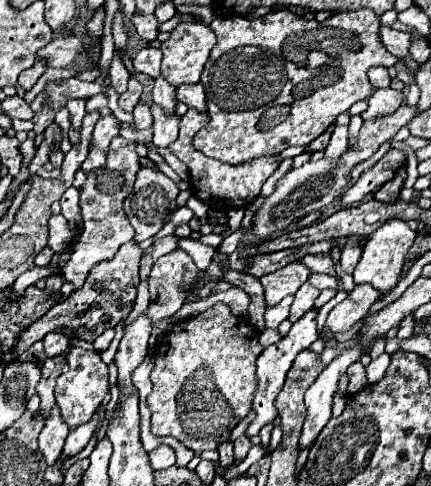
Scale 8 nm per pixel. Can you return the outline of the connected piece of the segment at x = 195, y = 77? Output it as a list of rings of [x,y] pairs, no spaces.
[[[181,22],[171,32],[171,38],[161,46],[161,76],[173,86],[197,84],[215,44],[216,36],[208,25],[201,22]]]

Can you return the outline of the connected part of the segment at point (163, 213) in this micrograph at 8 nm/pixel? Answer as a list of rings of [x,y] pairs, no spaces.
[[[141,168],[137,172],[133,194],[123,200],[123,210],[127,214],[127,220],[135,228],[135,242],[153,238],[163,228],[167,216],[177,208],[177,202],[175,202],[177,194],[179,194],[179,186],[163,172],[155,168]]]

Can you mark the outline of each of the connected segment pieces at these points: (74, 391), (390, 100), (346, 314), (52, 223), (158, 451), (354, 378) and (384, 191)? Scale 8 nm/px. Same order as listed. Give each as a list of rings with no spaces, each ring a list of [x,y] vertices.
[[[69,348],[67,352],[67,372],[57,378],[55,398],[61,410],[61,418],[69,428],[77,428],[91,420],[95,410],[101,406],[107,390],[109,390],[109,374],[107,364],[101,360],[99,352],[83,350],[83,348]]]
[[[393,88],[375,90],[375,92],[369,96],[367,102],[369,102],[369,108],[361,114],[365,122],[395,112],[395,110],[403,104],[403,92],[397,92],[397,90],[393,90]]]
[[[371,284],[355,286],[353,292],[349,292],[349,296],[329,312],[325,326],[333,334],[347,332],[369,312],[371,304],[379,298],[381,298],[381,294],[377,290],[373,290]]]
[[[62,214],[52,215],[49,219],[47,245],[55,252],[63,251],[72,240],[72,232]]]
[[[157,446],[155,450],[149,452],[149,458],[153,470],[165,470],[175,464],[175,450],[171,446]]]
[[[360,361],[353,363],[347,370],[349,384],[347,394],[356,394],[368,385],[365,368]]]
[[[405,168],[399,170],[399,172],[395,174],[395,180],[385,182],[385,184],[373,194],[373,200],[381,200],[381,202],[385,202],[385,204],[397,202],[397,200],[399,200],[399,190],[401,190],[401,186],[403,186],[405,176],[407,176],[407,174],[405,174]]]

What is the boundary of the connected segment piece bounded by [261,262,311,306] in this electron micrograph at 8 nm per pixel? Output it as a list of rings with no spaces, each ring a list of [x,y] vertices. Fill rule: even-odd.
[[[291,262],[281,270],[275,270],[275,272],[267,274],[267,276],[261,276],[267,306],[275,306],[285,296],[295,294],[297,288],[309,278],[309,274],[311,272],[307,270],[307,266],[303,266],[301,262]]]

